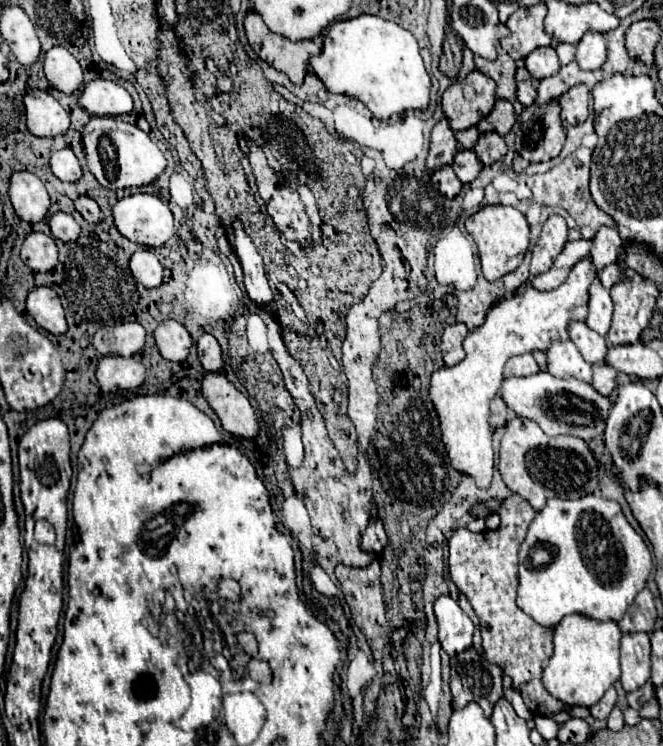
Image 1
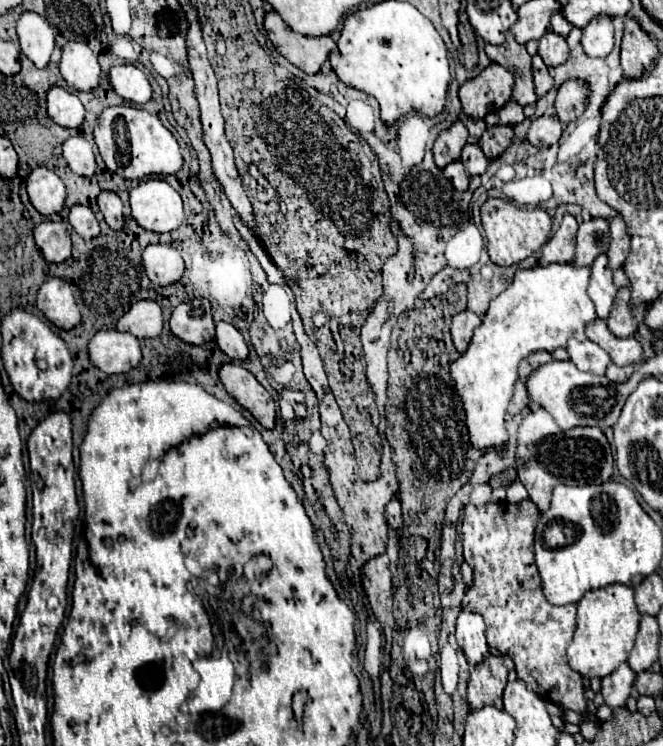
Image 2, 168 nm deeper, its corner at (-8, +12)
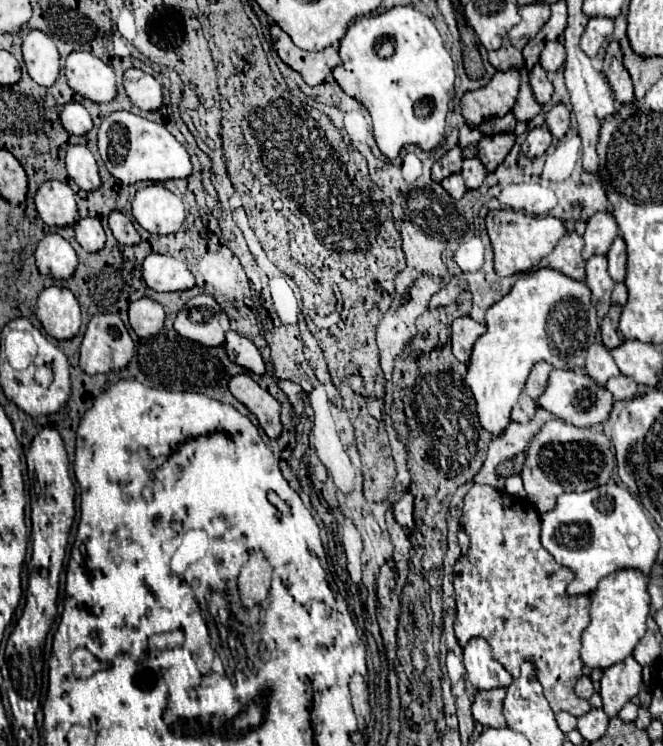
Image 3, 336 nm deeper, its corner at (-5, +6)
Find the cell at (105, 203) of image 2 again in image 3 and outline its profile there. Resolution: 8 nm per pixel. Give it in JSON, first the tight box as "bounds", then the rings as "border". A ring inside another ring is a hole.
{"bounds":[108,212,140,246],"border":[[[112,212],[108,218],[108,224],[114,232],[114,238],[124,244],[124,246],[134,246],[140,244],[140,234],[134,228],[134,224],[128,220],[128,216],[124,216],[122,212]]]}

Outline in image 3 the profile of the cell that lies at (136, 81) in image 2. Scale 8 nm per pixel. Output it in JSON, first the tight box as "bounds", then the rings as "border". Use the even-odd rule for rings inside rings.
{"bounds":[124,68,164,110],"border":[[[140,68],[126,70],[124,88],[126,88],[130,100],[140,110],[158,110],[162,106],[164,96],[162,96],[160,82],[152,74],[142,72]]]}

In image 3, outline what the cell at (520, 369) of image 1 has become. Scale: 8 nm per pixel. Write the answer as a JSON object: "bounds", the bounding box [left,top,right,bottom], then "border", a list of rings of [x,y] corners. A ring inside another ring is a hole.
{"bounds":[526,362,552,400],"border":[[[538,362],[530,376],[528,376],[528,382],[526,382],[526,394],[532,396],[534,400],[540,398],[540,394],[546,390],[546,384],[548,384],[548,376],[552,372],[552,366],[548,362]]]}

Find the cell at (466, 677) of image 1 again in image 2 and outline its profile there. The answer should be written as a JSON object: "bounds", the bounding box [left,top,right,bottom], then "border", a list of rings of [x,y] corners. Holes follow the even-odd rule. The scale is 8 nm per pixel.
{"bounds":[467,656,507,708],"border":[[[487,656],[479,664],[473,666],[467,686],[469,706],[481,708],[485,704],[493,704],[495,708],[503,708],[501,694],[507,682],[507,668],[501,656]]]}

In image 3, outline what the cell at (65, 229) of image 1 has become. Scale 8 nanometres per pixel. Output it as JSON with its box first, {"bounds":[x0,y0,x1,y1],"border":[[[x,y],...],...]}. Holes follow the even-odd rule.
{"bounds":[74,218,106,252],"border":[[[82,218],[76,222],[74,230],[76,230],[76,240],[84,250],[96,252],[104,248],[106,234],[98,218]]]}

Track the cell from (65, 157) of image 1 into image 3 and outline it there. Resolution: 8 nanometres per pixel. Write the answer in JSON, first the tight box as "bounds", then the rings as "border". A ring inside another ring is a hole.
{"bounds":[66,146,102,192],"border":[[[70,146],[68,148],[66,170],[68,170],[68,176],[76,182],[76,186],[86,192],[94,192],[102,184],[96,158],[86,146]]]}

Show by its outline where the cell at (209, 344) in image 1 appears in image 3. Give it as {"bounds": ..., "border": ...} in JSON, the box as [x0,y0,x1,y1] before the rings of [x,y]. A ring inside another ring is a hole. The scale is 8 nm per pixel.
{"bounds":[219,314,266,376],"border":[[[221,314],[219,320],[226,332],[226,352],[228,352],[230,360],[236,362],[238,366],[244,366],[246,370],[262,376],[266,372],[266,364],[264,364],[260,350],[248,338],[236,334],[229,328],[229,320],[225,314]]]}

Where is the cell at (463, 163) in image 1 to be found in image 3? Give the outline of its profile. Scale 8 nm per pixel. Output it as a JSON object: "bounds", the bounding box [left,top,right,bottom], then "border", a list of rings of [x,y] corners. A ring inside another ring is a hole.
{"bounds":[462,158,486,190],"border":[[[470,158],[470,160],[464,160],[464,166],[462,166],[462,176],[464,176],[464,182],[470,190],[476,190],[482,186],[484,178],[486,178],[486,168],[482,166],[482,162],[478,158]]]}

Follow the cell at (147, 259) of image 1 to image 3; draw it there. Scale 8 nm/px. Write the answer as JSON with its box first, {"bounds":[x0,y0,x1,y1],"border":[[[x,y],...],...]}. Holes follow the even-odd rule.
{"bounds":[142,254,194,292],"border":[[[150,254],[142,264],[144,282],[156,292],[178,292],[194,288],[194,274],[184,262],[168,254]]]}

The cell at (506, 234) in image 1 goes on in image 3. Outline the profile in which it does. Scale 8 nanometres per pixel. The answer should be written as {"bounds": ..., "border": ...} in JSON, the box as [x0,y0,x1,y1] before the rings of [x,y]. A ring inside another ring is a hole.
{"bounds":[486,210,566,276],"border":[[[494,210],[486,216],[488,236],[494,248],[494,268],[500,276],[512,276],[518,272],[530,272],[538,268],[538,262],[548,256],[558,240],[566,234],[566,226],[554,216],[526,216],[516,210]]]}

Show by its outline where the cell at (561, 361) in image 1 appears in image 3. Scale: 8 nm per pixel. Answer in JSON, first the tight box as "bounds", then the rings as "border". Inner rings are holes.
{"bounds":[584,342,620,384],"border":[[[596,342],[596,344],[590,346],[584,368],[588,370],[588,374],[590,374],[598,384],[606,384],[608,378],[620,374],[620,370],[618,370],[618,366],[616,366],[616,362],[614,362],[610,350],[608,350],[604,344],[600,344],[600,342]]]}

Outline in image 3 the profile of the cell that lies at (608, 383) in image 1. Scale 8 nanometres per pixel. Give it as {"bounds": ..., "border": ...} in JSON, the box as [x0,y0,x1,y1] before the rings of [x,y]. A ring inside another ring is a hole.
{"bounds":[606,376,638,400],"border":[[[614,376],[608,380],[606,388],[612,392],[614,400],[628,400],[628,398],[634,398],[638,394],[638,384],[628,378],[628,376]]]}

